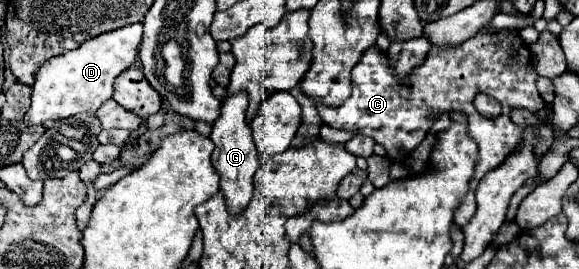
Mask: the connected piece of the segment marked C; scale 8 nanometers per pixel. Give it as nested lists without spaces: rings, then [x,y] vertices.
[[[481,29],[465,43],[453,47],[431,47],[425,61],[417,65],[405,79],[399,79],[391,71],[387,53],[377,45],[371,45],[361,53],[357,65],[351,69],[351,97],[337,107],[319,101],[317,111],[323,123],[333,129],[357,131],[375,139],[385,147],[387,157],[391,157],[393,161],[403,159],[423,141],[425,133],[431,127],[431,123],[425,119],[429,111],[441,113],[455,109],[467,113],[469,137],[473,137],[481,147],[481,163],[477,163],[477,171],[473,183],[469,185],[465,203],[461,203],[461,207],[455,211],[455,225],[465,227],[477,209],[475,189],[481,177],[505,161],[505,155],[509,155],[509,151],[517,147],[517,135],[521,135],[521,127],[509,119],[509,113],[501,113],[499,117],[483,117],[473,105],[475,93],[485,93],[497,99],[501,103],[501,109],[533,109],[533,105],[545,107],[545,101],[539,97],[539,91],[535,87],[535,79],[537,73],[533,69],[529,45],[519,35],[509,35],[507,31],[489,33]]]

